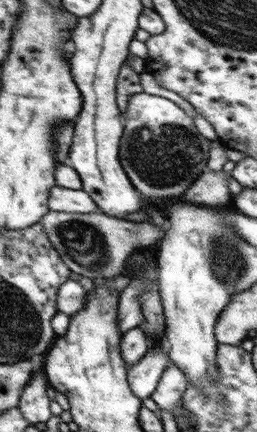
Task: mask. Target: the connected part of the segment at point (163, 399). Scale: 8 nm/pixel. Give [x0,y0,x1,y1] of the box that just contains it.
[151,364,189,415]

